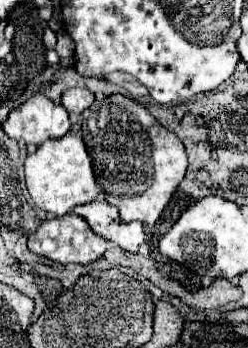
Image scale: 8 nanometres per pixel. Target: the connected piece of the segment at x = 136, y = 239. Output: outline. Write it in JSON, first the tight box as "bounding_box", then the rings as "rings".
{"bounding_box":[74,200,144,252],"rings":[[[100,200],[90,204],[82,204],[74,208],[74,214],[82,216],[88,226],[102,238],[118,244],[128,252],[136,252],[138,246],[144,242],[144,228],[140,222],[122,222],[118,216],[116,206]]]}

